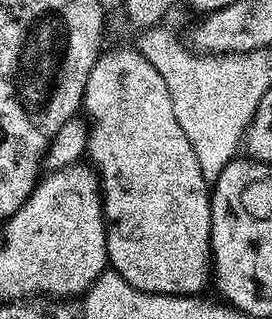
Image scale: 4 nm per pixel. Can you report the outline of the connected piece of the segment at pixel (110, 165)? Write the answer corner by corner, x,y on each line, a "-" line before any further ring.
135,46
116,47
113,51
105,50
96,60
94,69
90,69
90,77
86,81
83,114
90,124
88,128
87,158
94,164
94,170
102,184
104,200
104,226
106,227
106,249
111,270
116,271
134,289
149,291
155,295
186,295
196,297
204,286
209,286
212,277
212,246
210,245
210,217
212,216
212,197
210,183
202,177
198,169
198,157
194,157
194,145
186,141
186,133
182,133
182,125
178,125
178,117
174,117
174,104
170,101
170,89
166,89
166,81
162,81
162,73
146,61
146,57

